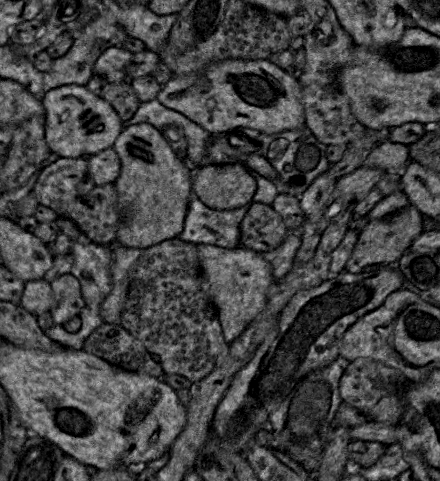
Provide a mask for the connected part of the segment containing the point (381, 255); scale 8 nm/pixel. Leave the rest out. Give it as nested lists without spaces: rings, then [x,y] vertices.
[[[412,204],[397,213],[382,219],[370,220],[363,231],[359,234],[358,241],[348,259],[345,269],[352,274],[361,273],[365,266],[371,264],[396,265],[398,260],[409,250],[412,242],[424,232],[421,212]]]

